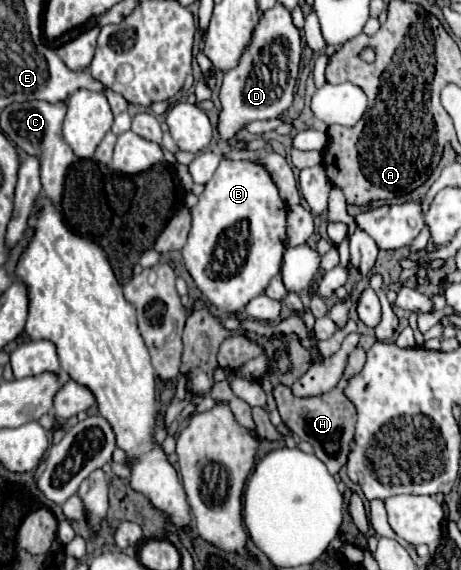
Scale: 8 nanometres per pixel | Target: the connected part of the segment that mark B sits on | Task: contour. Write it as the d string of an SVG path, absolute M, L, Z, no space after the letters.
M222 158L212 180L198 196L192 212L192 228L182 248L182 258L188 274L204 298L218 310L238 314L252 298L262 296L270 280L280 272L282 254L286 248L286 204L282 202L270 174L246 160Z

